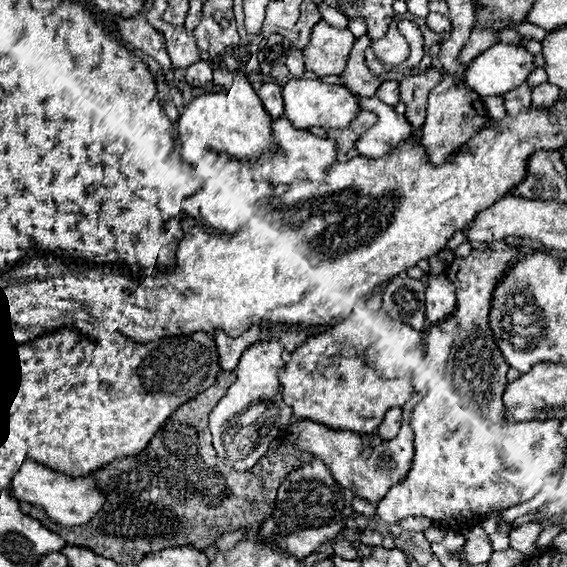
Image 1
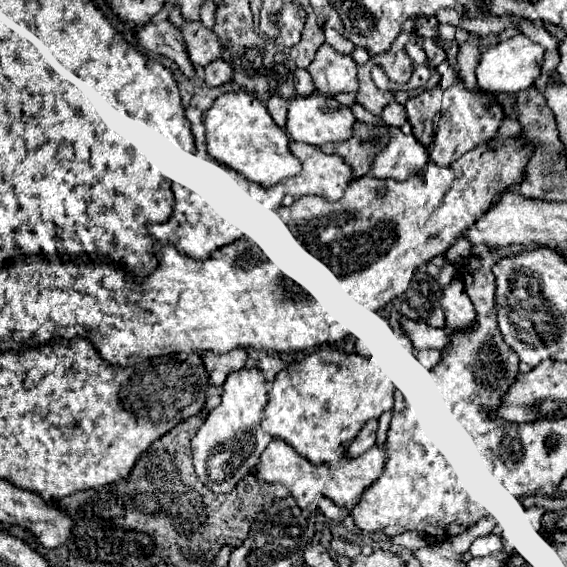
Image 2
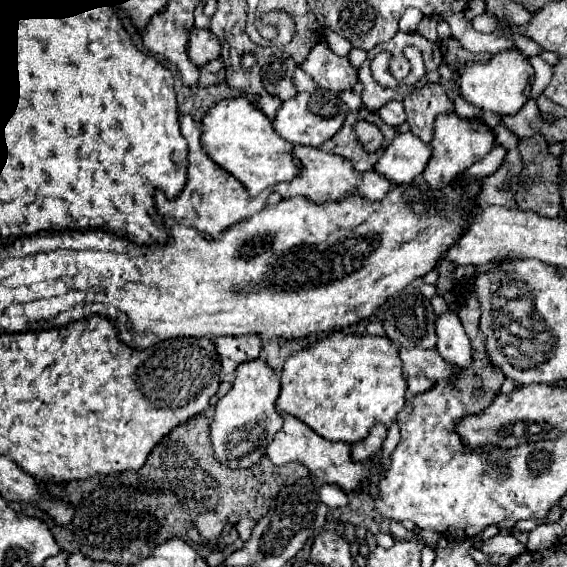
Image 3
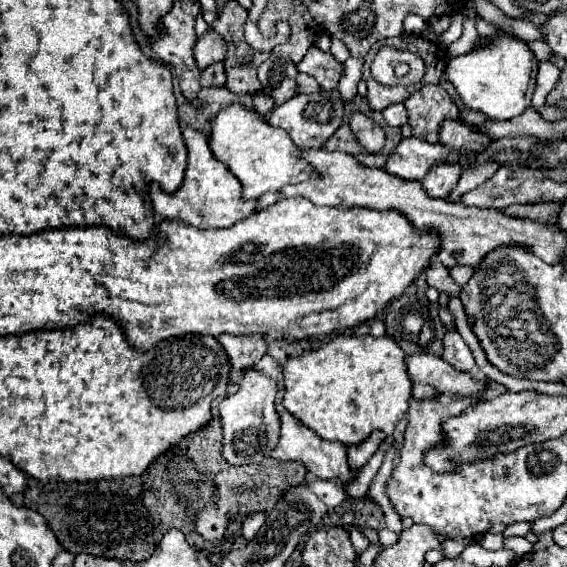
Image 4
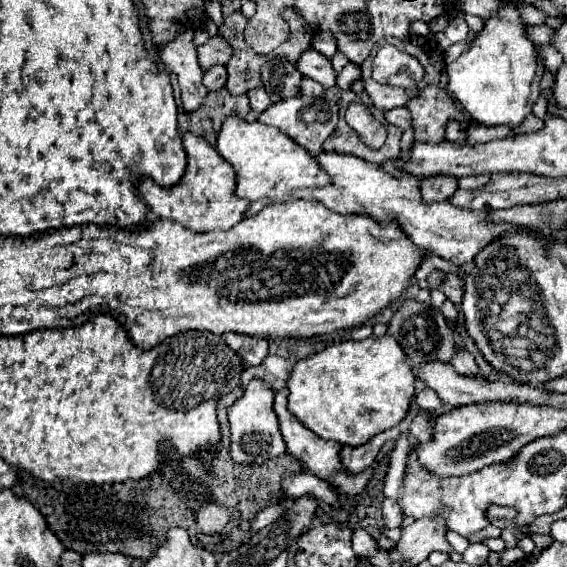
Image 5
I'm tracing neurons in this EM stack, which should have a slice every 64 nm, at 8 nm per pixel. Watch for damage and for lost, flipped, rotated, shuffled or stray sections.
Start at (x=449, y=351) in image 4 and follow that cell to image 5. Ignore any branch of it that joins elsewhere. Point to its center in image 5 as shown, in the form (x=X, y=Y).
(x=464, y=364)

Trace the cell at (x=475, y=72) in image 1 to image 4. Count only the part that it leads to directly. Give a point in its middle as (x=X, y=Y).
(x=499, y=80)

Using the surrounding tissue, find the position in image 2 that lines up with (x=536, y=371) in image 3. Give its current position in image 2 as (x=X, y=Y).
(x=548, y=352)

